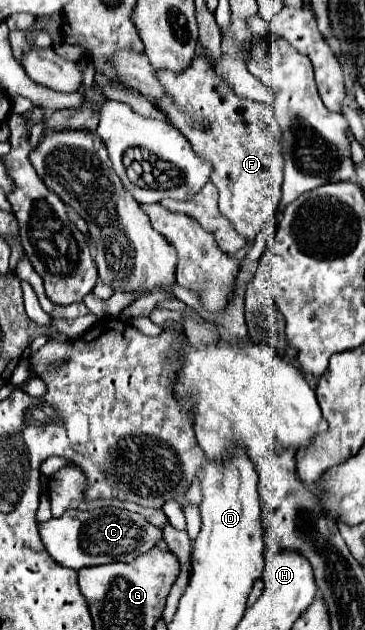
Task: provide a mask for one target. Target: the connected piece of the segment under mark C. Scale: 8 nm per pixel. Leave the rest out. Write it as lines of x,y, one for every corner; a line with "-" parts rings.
104,507
96,511
68,511
58,519
50,519
40,523
40,537
48,549
48,553
64,567
82,569
88,565
104,565
112,561
134,561
138,555
146,553
162,539
162,529
150,525
142,515

